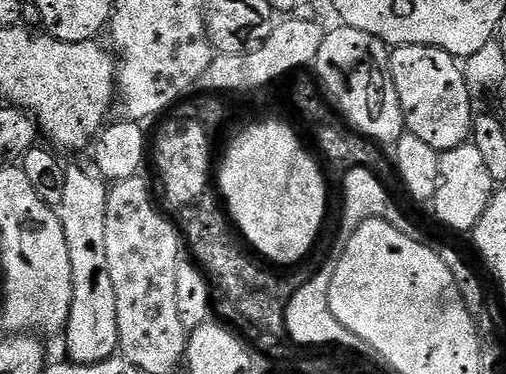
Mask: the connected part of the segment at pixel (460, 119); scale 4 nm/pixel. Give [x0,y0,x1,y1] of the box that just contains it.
[390,45,474,153]

